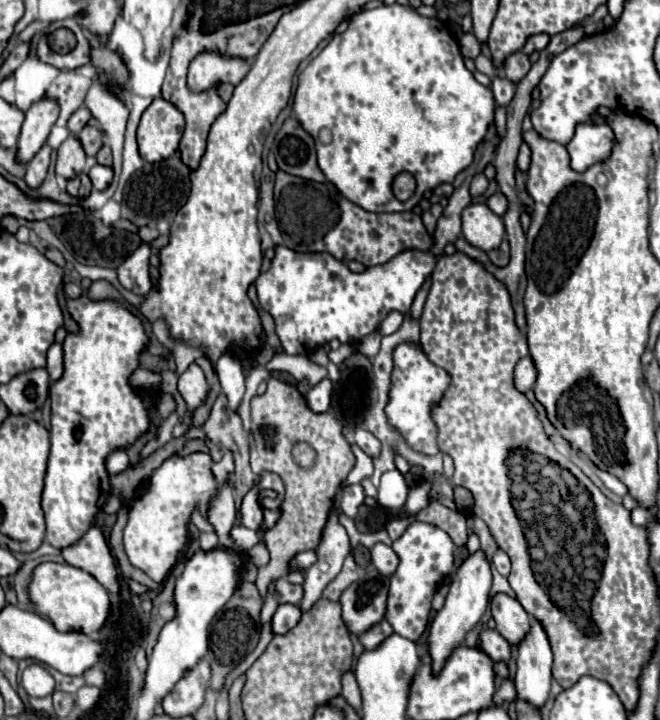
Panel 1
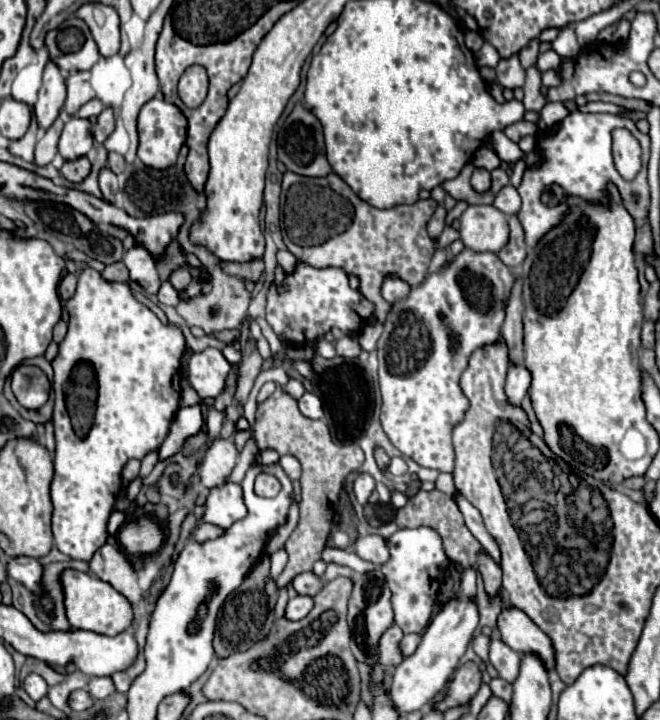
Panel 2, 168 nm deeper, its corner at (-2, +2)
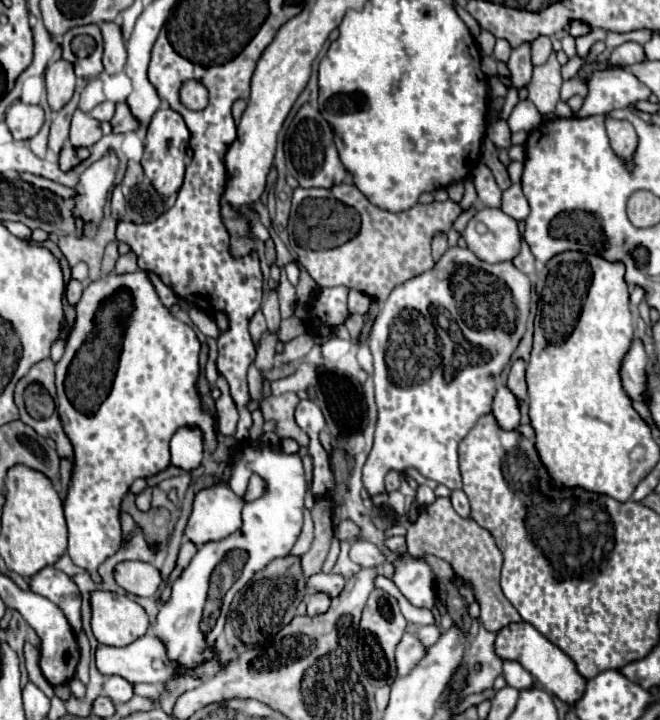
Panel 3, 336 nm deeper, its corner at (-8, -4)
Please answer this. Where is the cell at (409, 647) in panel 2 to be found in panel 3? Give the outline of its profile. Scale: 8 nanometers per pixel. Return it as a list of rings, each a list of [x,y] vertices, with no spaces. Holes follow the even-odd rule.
[[[426,625],[426,627],[420,627],[416,635],[418,635],[418,639],[420,639],[420,643],[422,643],[424,647],[430,647],[430,645],[434,645],[436,639],[440,637],[440,627],[438,627],[438,625]]]

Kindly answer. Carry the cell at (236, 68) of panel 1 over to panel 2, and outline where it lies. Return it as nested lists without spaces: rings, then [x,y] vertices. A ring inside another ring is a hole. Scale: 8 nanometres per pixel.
[[[192,65],[188,67],[178,83],[178,95],[186,107],[198,107],[206,99],[208,91],[208,75],[204,67]]]

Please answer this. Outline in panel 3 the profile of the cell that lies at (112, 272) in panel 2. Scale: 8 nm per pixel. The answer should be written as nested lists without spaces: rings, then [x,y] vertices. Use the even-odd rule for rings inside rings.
[[[130,251],[126,255],[120,255],[118,261],[116,261],[116,269],[114,269],[118,275],[122,273],[134,273],[138,271],[138,263],[136,263],[136,255]]]

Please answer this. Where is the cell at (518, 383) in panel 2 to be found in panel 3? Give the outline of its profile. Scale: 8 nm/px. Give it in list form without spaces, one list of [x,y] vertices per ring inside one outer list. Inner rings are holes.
[[[498,385],[494,401],[492,401],[492,411],[502,429],[516,429],[520,423],[520,403],[516,397],[512,397],[512,391],[508,385]]]

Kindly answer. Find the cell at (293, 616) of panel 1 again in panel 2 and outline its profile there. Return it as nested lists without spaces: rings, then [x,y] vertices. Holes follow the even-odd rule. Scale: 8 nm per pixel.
[[[298,595],[298,597],[290,599],[290,603],[288,603],[288,607],[286,607],[286,617],[288,617],[290,621],[298,621],[298,619],[306,617],[306,615],[312,611],[312,607],[314,607],[312,597],[308,597],[308,595]]]

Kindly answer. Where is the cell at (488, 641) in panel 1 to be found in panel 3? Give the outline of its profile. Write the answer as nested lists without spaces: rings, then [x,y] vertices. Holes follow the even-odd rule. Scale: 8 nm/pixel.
[[[504,661],[504,679],[514,689],[528,689],[534,685],[534,677],[518,663],[518,661]]]

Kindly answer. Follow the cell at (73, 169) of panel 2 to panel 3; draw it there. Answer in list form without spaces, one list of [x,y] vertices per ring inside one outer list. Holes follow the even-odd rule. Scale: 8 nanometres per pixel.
[[[66,145],[62,151],[60,151],[60,169],[62,171],[70,171],[72,167],[76,167],[78,163],[82,163],[84,159],[88,159],[90,153],[88,149],[74,149],[70,145]]]

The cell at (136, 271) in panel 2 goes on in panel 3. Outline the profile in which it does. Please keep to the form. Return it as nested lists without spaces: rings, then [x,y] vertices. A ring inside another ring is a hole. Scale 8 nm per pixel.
[[[148,273],[148,277],[150,277],[150,281],[152,281],[152,285],[154,285],[154,289],[156,289],[158,297],[160,297],[160,301],[162,301],[162,305],[164,305],[164,307],[172,307],[172,305],[178,301],[176,293],[174,293],[168,285],[164,285],[164,283],[160,281],[160,277],[158,277],[158,275]]]

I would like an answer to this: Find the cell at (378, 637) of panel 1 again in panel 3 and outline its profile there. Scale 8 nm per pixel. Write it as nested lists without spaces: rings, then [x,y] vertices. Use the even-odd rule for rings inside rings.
[[[406,633],[400,641],[400,645],[396,647],[398,675],[408,675],[412,671],[412,667],[424,657],[424,653],[426,653],[426,647],[418,641],[418,637]]]

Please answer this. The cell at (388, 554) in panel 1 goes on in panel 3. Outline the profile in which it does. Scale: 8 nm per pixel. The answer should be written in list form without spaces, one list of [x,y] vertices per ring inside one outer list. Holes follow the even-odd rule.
[[[354,541],[350,549],[350,559],[360,567],[382,567],[386,563],[386,555],[378,545],[370,541]]]

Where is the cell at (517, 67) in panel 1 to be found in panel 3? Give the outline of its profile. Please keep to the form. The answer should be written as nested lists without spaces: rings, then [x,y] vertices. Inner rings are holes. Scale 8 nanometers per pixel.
[[[538,37],[532,43],[532,65],[544,65],[548,55],[552,53],[552,45],[548,37]]]

